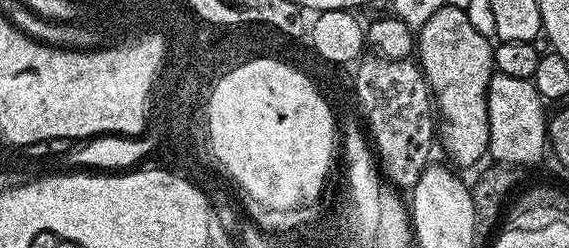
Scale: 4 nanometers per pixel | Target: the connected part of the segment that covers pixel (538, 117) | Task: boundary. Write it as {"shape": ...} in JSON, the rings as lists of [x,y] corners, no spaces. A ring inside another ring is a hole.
{"shape":[[[495,72],[487,89],[488,131],[490,132],[489,156],[495,162],[511,167],[538,165],[548,153],[548,112],[533,80],[512,79],[512,75]]]}

